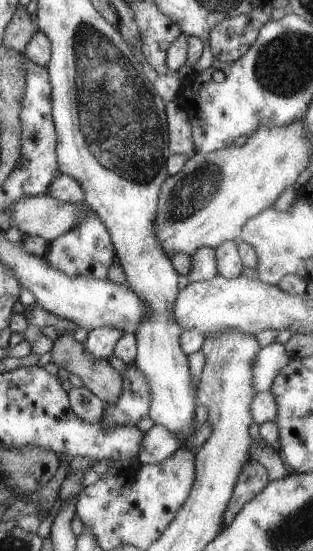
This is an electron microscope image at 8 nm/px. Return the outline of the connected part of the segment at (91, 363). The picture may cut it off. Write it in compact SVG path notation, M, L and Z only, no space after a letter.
M71 332L59 333L55 341L52 342L50 361L58 369L66 369L67 372L76 374L82 380L82 386L88 388L105 405L114 403L122 394L121 373L111 367L107 360L96 359L91 354L86 353L84 346L72 337Z

